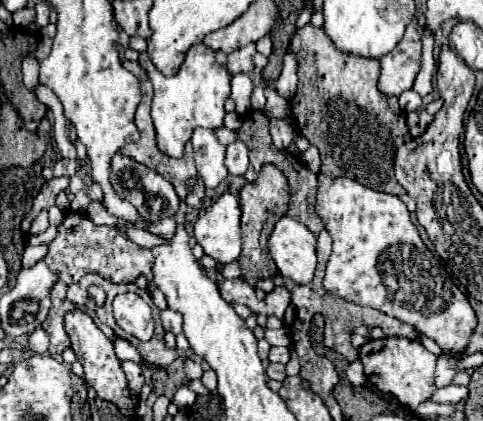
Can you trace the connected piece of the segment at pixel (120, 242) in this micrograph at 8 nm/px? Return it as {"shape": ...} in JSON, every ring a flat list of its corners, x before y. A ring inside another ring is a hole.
{"shape":[[74,210,64,212,64,218,58,226,58,234,50,242,48,252,42,260,48,264,48,268,52,268,52,272,58,274,58,280,50,292,52,306,50,306,48,318,42,324,42,328,50,336,50,348,48,348,50,354,62,354,62,350,70,346,68,334,64,330,62,298,66,296,66,290,72,282,78,282,88,272,96,272,110,282,134,282,138,276,152,278,152,250,150,248,142,248,134,244,130,238,126,238,122,232,118,232,118,228,98,226,92,220,88,220,86,214,80,214]]}

